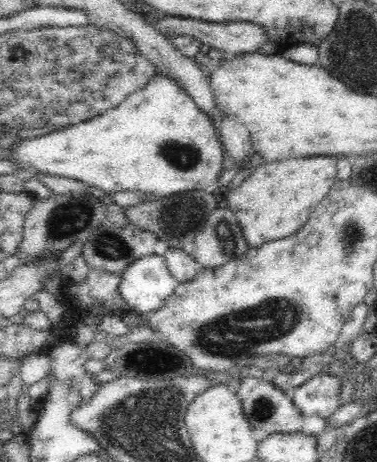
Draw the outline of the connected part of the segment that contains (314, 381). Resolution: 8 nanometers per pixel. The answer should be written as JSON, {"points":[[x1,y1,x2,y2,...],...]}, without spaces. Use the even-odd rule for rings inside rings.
{"points":[[317,374,291,393,296,409,303,417,330,417,340,406,341,384,336,376]]}

